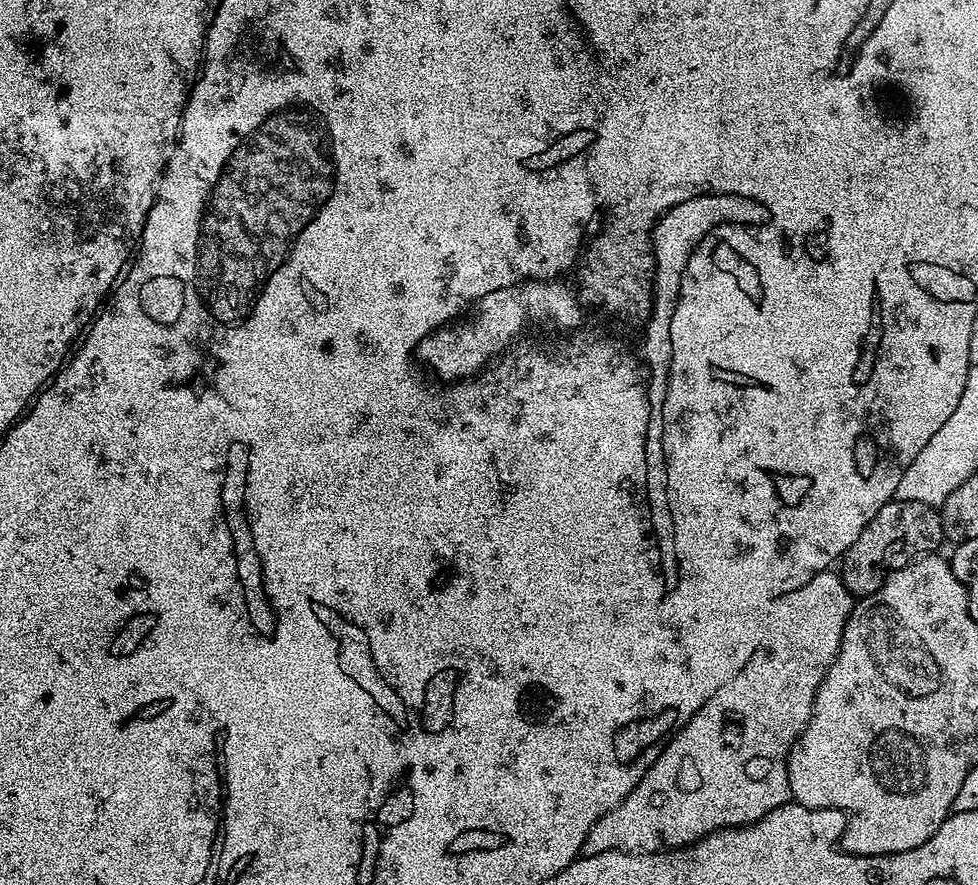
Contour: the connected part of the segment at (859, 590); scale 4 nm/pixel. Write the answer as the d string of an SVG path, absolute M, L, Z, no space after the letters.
M895 498L864 527L862 534L858 534L858 542L846 550L838 564L838 574L842 582L847 586L853 597L859 598L874 594L884 584L884 579L889 572L896 572L899 568L904 568L914 560L919 560L921 556L927 556L935 553L940 543L945 543L944 523L940 521L939 511L931 504L922 502L906 502Z

